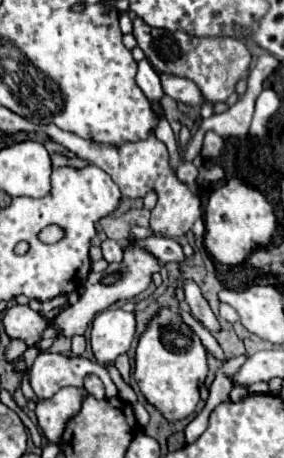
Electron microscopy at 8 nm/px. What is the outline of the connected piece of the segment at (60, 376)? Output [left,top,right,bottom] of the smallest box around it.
[31,353,117,398]

